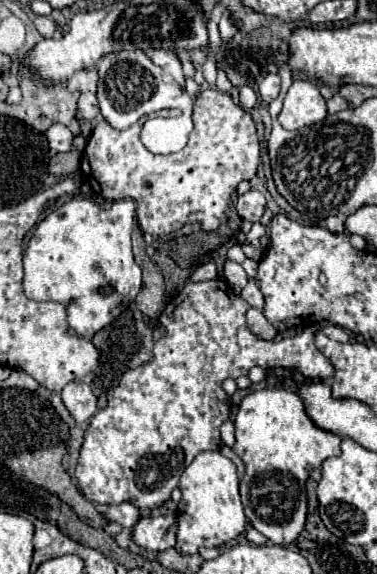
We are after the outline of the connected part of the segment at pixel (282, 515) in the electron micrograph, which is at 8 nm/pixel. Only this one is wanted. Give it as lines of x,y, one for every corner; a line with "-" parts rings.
288,387
260,389
246,395
238,405
234,425
236,425
236,443
232,449
236,451
236,455
242,459
246,467
246,473
240,479
240,497
242,497
246,519
274,545
290,545
302,533
308,515
306,479
310,477
312,469
318,469
322,465
322,461
336,457
340,453
342,439
334,433
318,429
306,415
302,399

